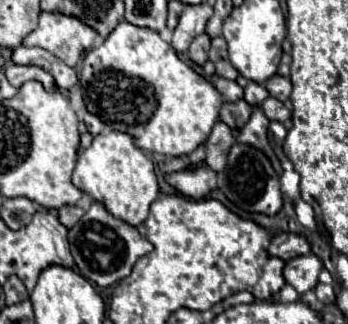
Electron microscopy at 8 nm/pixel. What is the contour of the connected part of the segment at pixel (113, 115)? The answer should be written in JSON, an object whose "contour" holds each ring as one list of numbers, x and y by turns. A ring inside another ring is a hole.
{"contour":[[120,21,114,31,104,39,102,45,92,47,82,65,80,85,88,111,108,123,114,131,122,131,134,137,134,143,148,153,162,153,168,157,190,155,210,135,210,129,218,121,222,97,210,81,198,75,192,67,180,61,174,49,160,39,160,35,146,27,136,27,128,21]]}

